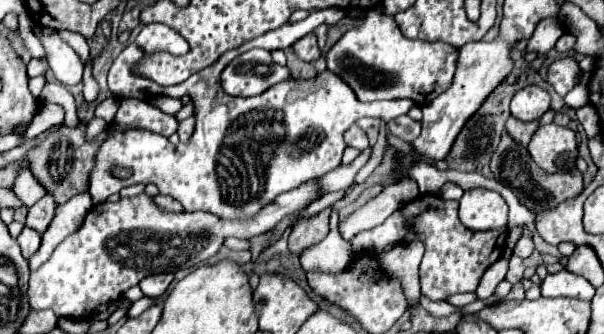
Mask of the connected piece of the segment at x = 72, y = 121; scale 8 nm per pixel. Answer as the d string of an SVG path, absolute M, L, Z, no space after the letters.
M47 83L45 89L41 91L39 99L55 101L55 103L63 105L63 109L65 109L65 123L69 123L69 127L77 127L79 125L79 117L75 113L73 95L65 89L65 85L61 85L61 83Z

